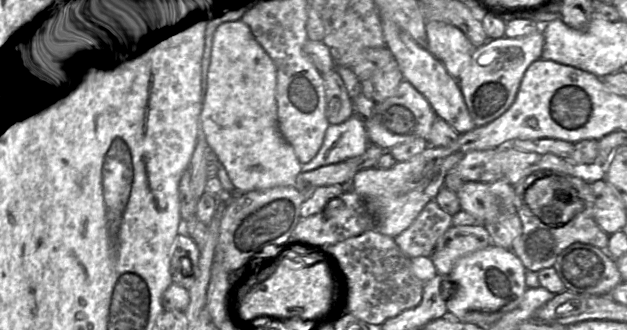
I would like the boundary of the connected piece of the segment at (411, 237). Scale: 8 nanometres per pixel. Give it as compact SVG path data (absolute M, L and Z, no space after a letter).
M431 200L413 223L394 237L394 241L410 258L430 257L440 237L452 226L451 221L452 216Z

